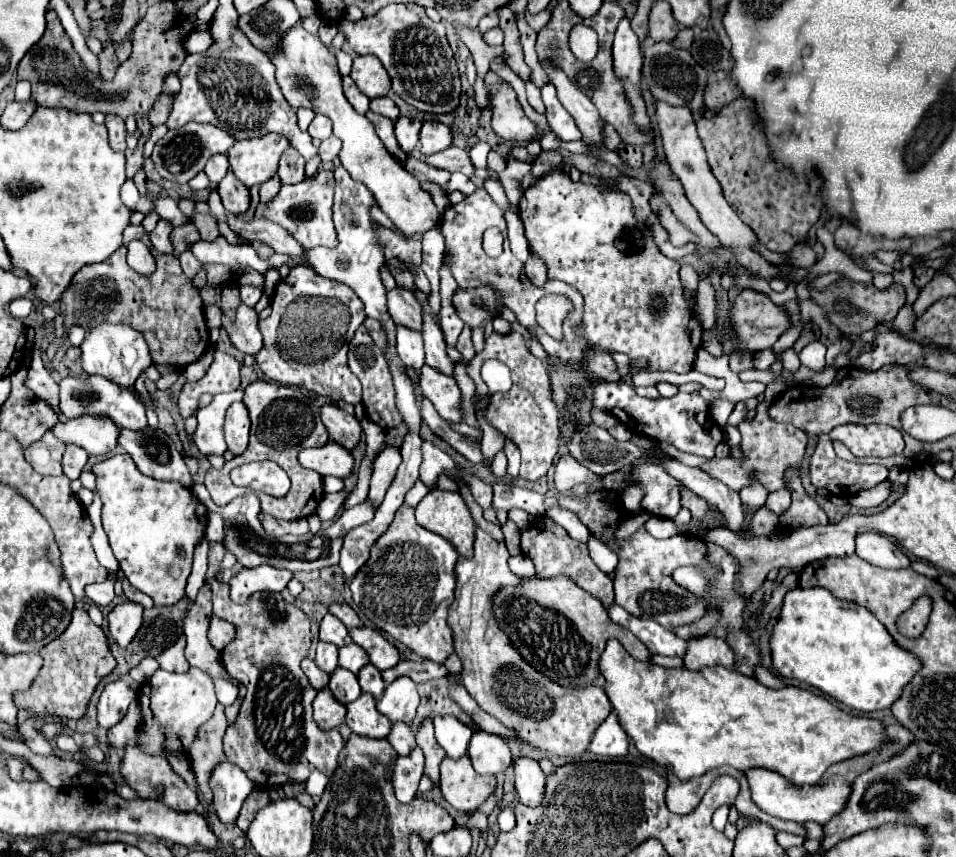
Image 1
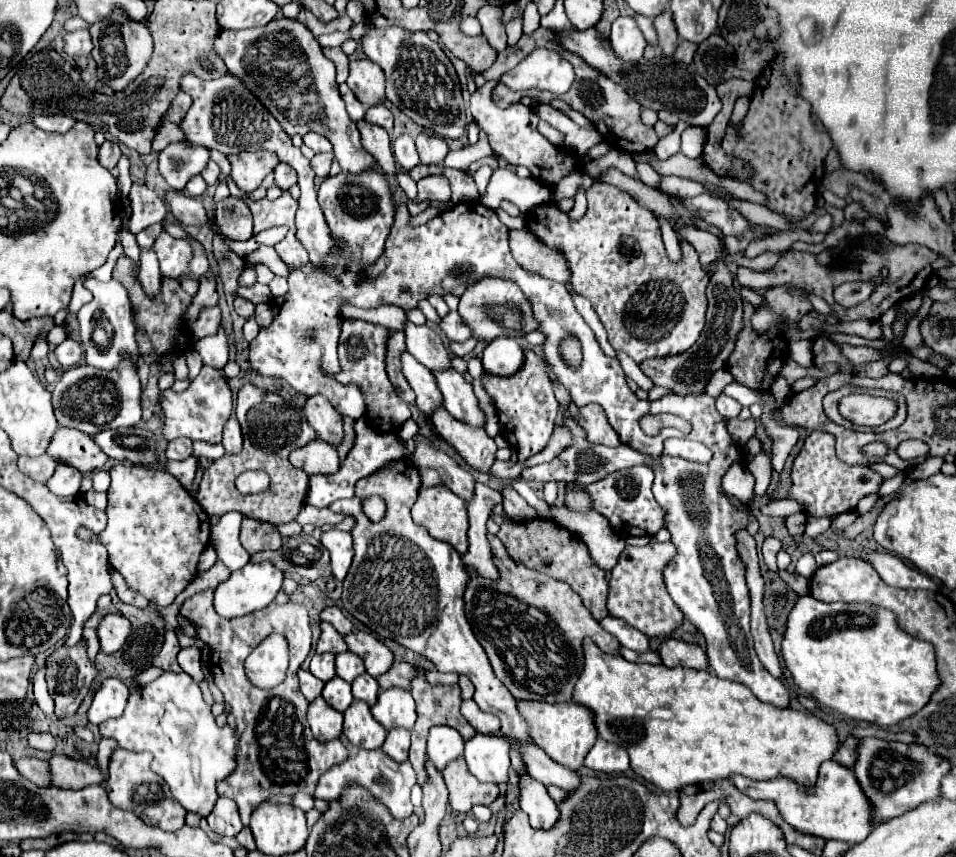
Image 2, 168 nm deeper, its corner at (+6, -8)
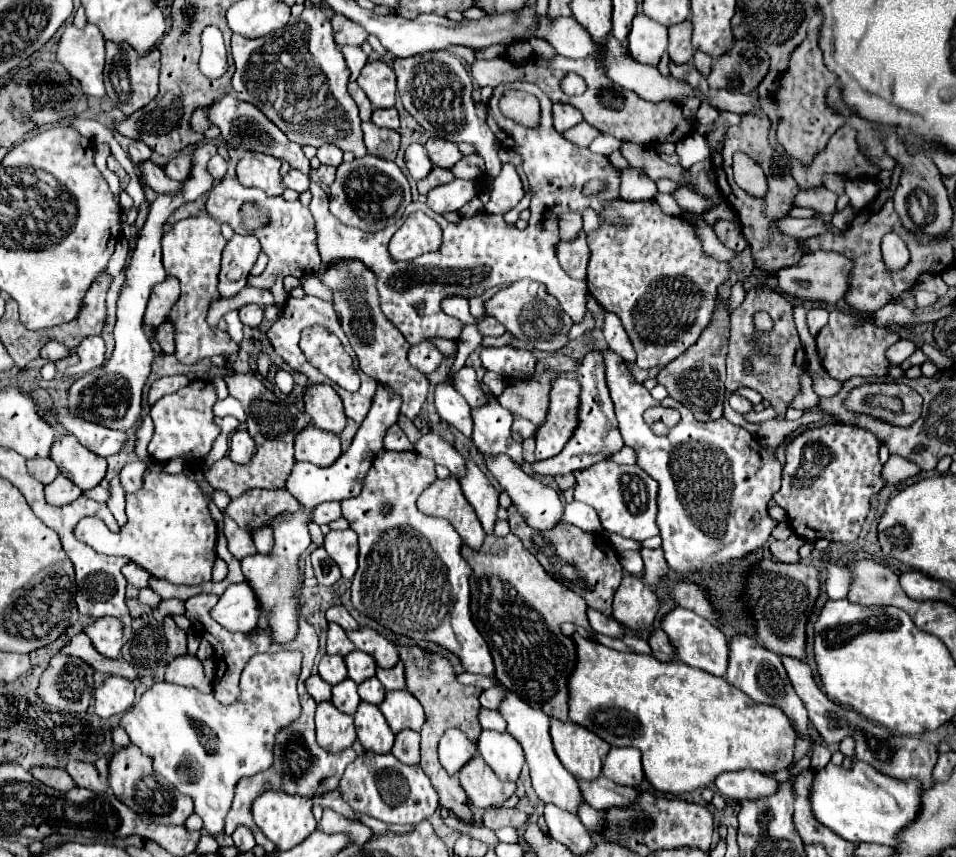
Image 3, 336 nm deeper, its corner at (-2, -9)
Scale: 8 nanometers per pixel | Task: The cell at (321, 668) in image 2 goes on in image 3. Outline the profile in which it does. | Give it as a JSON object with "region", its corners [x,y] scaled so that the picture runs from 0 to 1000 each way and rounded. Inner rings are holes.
{"region":[[[339,764],[333,778],[335,778],[335,783],[333,783],[335,790],[339,795],[343,795],[345,799],[351,799],[364,790],[360,767],[356,767],[356,764]]]}

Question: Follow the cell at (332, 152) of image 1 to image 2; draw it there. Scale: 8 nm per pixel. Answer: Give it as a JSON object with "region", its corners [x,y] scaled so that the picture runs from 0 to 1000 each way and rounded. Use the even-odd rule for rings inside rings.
{"region":[[[347,177],[331,180],[331,182],[326,184],[326,196],[328,196],[331,205],[335,205],[335,208],[341,208],[341,205],[343,205],[345,191],[347,191]]]}

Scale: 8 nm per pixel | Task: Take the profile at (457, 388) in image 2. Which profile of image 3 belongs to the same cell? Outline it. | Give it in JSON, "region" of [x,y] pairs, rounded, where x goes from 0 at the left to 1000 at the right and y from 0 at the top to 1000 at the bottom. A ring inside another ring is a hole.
{"region":[[[515,463],[515,468],[506,477],[496,477],[494,489],[496,489],[494,515],[504,531],[527,529],[540,543],[548,540],[546,519],[540,517],[533,508],[533,498],[536,498],[538,487],[531,477],[527,477],[519,468],[519,463]]]}

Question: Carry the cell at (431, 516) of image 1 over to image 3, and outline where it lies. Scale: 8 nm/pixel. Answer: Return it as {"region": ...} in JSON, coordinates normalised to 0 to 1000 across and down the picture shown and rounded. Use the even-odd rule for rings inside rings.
{"region":[[[477,557],[456,559],[444,571],[437,580],[437,594],[446,601],[469,606],[492,641],[502,641],[508,622],[500,613],[500,603],[496,603],[496,594],[492,594]]]}

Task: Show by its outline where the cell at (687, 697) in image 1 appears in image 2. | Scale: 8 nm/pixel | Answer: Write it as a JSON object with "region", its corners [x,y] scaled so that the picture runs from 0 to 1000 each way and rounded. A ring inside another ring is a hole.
{"region":[[[611,747],[611,782],[600,800],[600,819],[617,826],[621,831],[621,845],[626,849],[628,861],[632,861],[634,866],[642,866],[655,873],[657,882],[659,882],[659,891],[661,898],[672,905],[674,910],[682,912],[684,917],[697,922],[697,924],[707,924],[720,915],[730,915],[730,912],[749,912],[755,908],[762,908],[766,903],[776,903],[780,908],[787,910],[810,910],[814,905],[822,905],[835,915],[851,915],[854,905],[856,905],[856,896],[860,889],[870,887],[872,877],[877,875],[877,854],[872,847],[868,847],[866,842],[854,838],[851,833],[845,831],[835,831],[831,826],[814,826],[805,819],[797,819],[793,817],[780,800],[772,798],[772,796],[764,796],[764,793],[755,793],[751,789],[745,789],[738,782],[724,782],[724,779],[697,779],[697,777],[682,777],[682,775],[661,775],[657,770],[653,770],[651,765],[640,765],[630,761],[619,747]]]}

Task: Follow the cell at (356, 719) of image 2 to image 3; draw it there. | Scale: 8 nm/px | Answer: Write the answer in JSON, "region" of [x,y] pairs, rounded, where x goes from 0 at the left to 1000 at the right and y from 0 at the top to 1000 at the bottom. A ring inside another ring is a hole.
{"region":[[[377,820],[374,830],[370,834],[374,865],[383,876],[389,879],[406,879],[412,869],[412,855],[404,846],[404,839],[400,837],[400,830],[389,820]]]}

